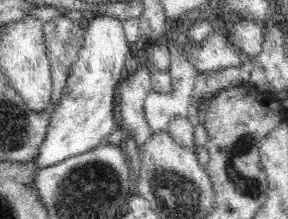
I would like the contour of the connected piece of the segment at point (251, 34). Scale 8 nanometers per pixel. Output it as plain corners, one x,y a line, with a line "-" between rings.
234,19
229,23
231,39
246,56
256,56
264,43
264,22

